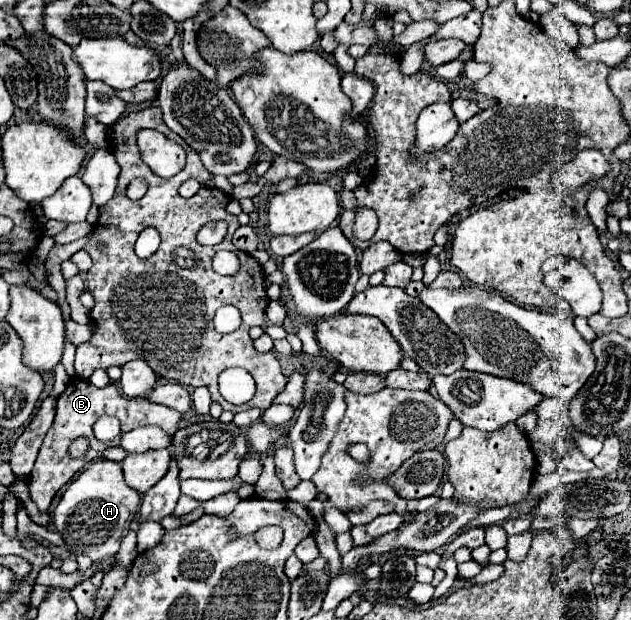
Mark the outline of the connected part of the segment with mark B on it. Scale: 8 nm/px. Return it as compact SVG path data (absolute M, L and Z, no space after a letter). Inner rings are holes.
M72 378L66 386L66 390L58 396L58 414L54 418L54 424L52 428L48 430L44 442L42 442L42 448L38 452L38 458L36 458L36 464L28 476L28 488L30 488L30 498L36 502L38 510L40 512L46 512L54 494L74 476L78 474L86 464L102 458L102 452L110 446L118 446L120 440L114 438L110 442L102 442L94 436L92 432L92 426L94 422L104 416L104 414L112 414L120 420L122 424L122 432L128 432L128 430L134 430L138 426L158 426L162 428L168 436L172 436L178 426L180 426L180 418L182 414L168 408L168 406L162 406L162 404L156 404L156 402L150 402L148 398L126 398L120 394L118 386L114 382L110 382L108 386L104 388L96 388L94 384L90 384L88 380L84 378ZM78 436L86 436L90 440L90 450L84 454L84 458L70 458L68 456L68 444L70 440L78 438Z

